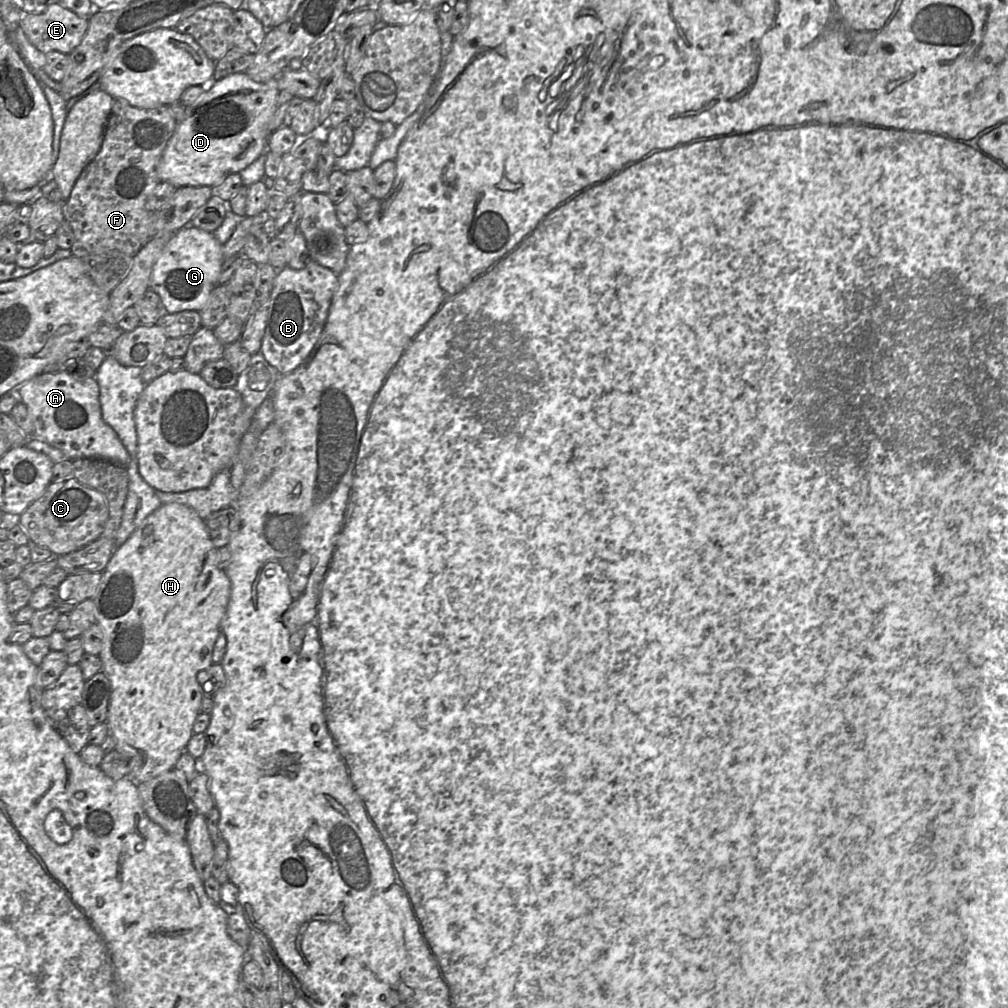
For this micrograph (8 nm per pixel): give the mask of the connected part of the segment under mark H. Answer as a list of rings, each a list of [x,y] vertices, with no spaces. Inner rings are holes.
[[[162,504],[157,510],[146,517],[142,524],[132,533],[127,541],[113,552],[99,584],[93,601],[96,605],[96,623],[103,633],[103,648],[98,655],[102,661],[102,671],[111,683],[111,698],[107,724],[109,734],[116,739],[116,750],[128,757],[130,762],[130,778],[136,783],[142,783],[174,769],[176,761],[183,752],[193,734],[193,724],[201,712],[202,689],[197,681],[197,675],[207,670],[212,663],[212,651],[218,635],[222,632],[224,618],[229,600],[229,581],[227,570],[217,565],[217,549],[212,543],[205,520],[191,508],[179,504]]]

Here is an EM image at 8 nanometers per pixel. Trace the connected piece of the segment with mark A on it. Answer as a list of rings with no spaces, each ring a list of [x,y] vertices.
[[[66,371],[42,372],[19,386],[18,400],[28,408],[34,436],[62,451],[68,459],[103,459],[128,465],[128,451],[103,419],[95,377],[75,377]]]

